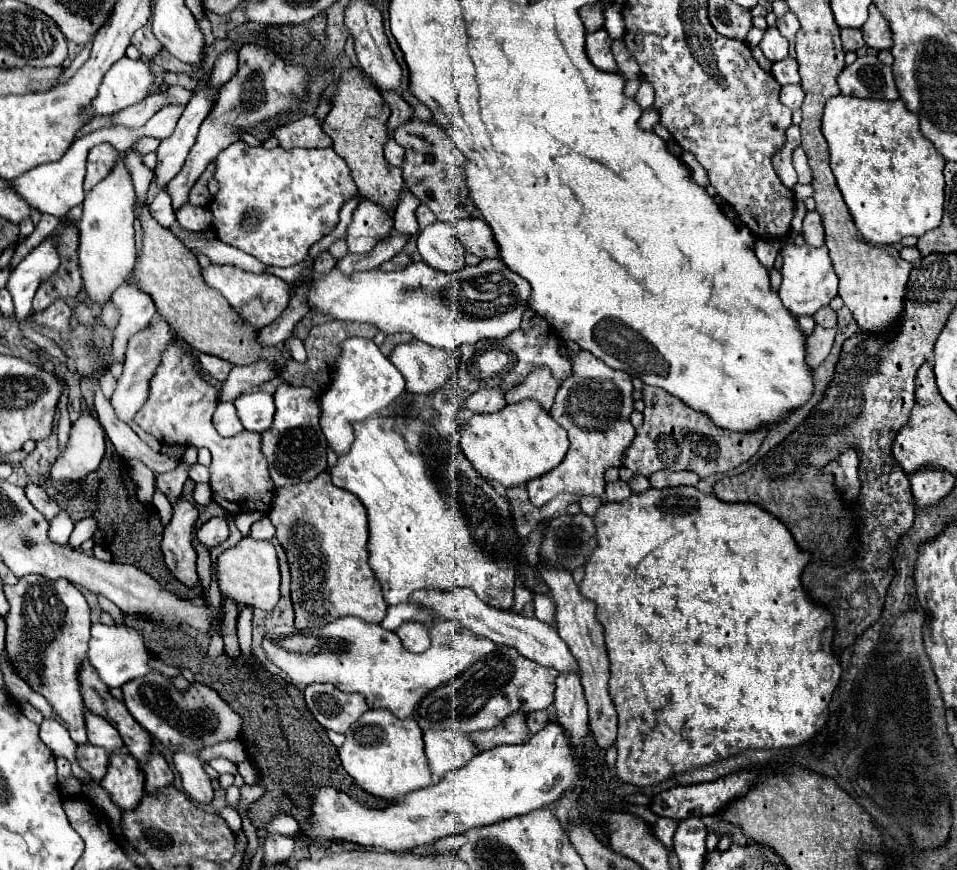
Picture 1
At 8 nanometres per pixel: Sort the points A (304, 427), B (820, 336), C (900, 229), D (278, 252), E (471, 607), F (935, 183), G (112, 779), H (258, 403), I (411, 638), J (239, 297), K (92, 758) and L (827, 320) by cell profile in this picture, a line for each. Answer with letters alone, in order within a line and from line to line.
A
B
C F
D
E
G
H
I
J
K
L

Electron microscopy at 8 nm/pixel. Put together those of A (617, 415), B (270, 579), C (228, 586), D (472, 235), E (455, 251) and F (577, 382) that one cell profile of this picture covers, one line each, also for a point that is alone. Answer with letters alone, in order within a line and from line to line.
A F
B C
D
E

